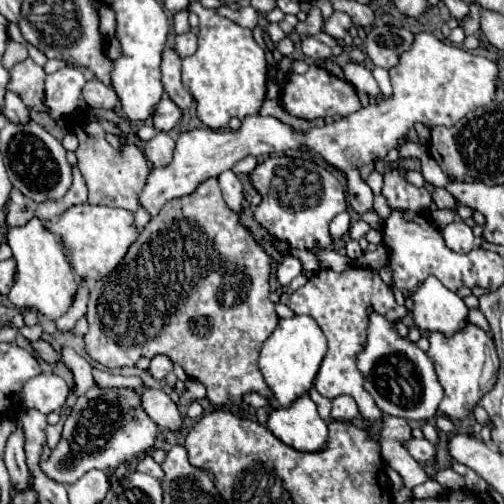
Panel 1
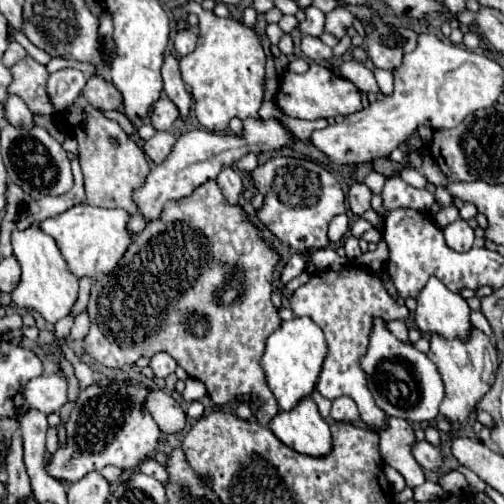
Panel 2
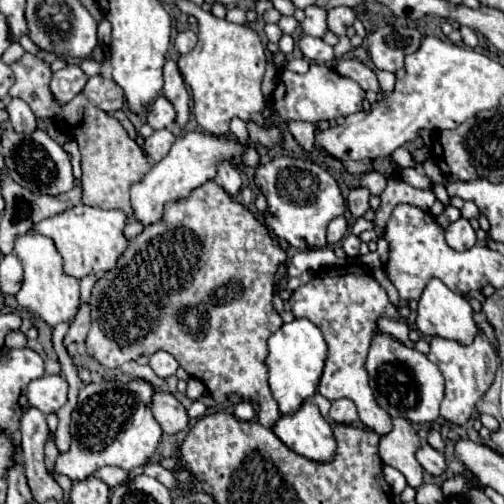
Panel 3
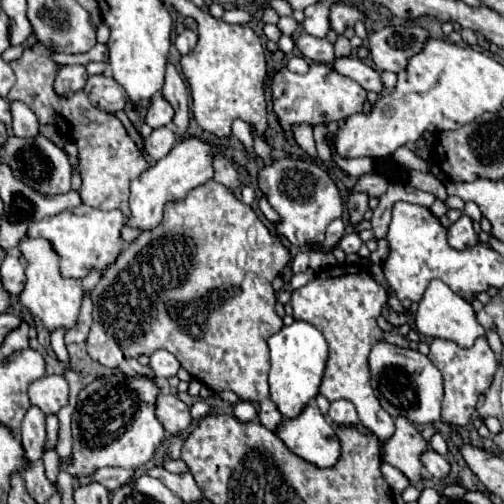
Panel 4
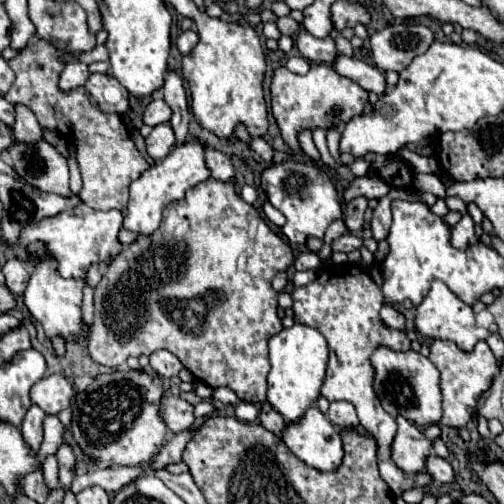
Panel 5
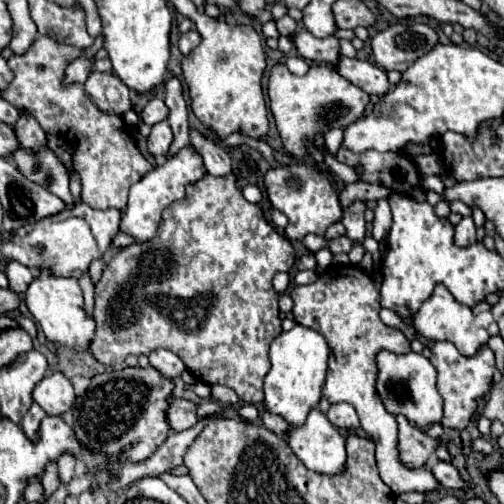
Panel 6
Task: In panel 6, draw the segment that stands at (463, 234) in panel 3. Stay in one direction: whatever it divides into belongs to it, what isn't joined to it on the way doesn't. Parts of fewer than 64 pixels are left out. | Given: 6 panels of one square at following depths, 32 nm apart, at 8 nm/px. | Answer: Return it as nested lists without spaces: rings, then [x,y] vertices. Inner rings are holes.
[[[470,216],[462,218],[462,222],[456,226],[454,240],[458,246],[470,246],[476,242],[476,226],[474,226],[474,220]]]

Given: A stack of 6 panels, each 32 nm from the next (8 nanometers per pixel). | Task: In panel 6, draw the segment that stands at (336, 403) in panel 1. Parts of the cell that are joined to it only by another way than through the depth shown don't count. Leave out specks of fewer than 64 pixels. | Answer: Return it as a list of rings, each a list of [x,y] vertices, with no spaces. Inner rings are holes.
[[[342,402],[342,404],[332,404],[330,410],[328,410],[328,420],[336,426],[336,428],[342,428],[342,430],[356,430],[360,426],[358,422],[358,416],[356,416],[356,410]]]

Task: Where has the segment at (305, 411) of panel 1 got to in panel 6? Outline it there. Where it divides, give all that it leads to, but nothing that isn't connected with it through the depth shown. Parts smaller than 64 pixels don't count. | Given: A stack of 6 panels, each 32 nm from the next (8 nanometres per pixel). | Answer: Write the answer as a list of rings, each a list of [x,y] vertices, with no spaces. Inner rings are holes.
[[[312,410],[304,426],[290,428],[286,440],[308,470],[330,476],[344,472],[346,436],[322,412]]]

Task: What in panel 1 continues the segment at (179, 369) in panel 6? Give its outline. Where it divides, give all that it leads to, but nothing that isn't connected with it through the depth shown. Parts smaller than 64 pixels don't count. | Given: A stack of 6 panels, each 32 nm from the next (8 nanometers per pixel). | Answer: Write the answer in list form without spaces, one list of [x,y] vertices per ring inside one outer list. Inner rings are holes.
[[[164,354],[154,356],[152,362],[150,362],[150,372],[152,372],[152,376],[154,376],[158,382],[164,380],[166,374],[172,372],[172,368],[174,368],[174,362],[172,362],[168,356],[164,356]]]

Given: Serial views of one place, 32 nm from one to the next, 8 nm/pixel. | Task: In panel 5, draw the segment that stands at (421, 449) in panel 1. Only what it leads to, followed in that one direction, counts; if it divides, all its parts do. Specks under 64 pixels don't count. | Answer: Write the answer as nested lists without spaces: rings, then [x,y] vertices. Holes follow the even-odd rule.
[[[430,456],[426,460],[426,470],[442,484],[452,484],[454,482],[454,470],[448,460],[442,460],[438,456]]]

